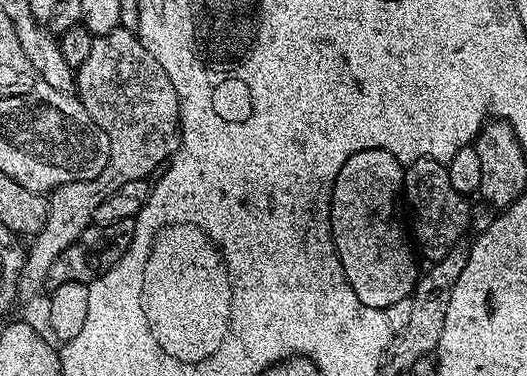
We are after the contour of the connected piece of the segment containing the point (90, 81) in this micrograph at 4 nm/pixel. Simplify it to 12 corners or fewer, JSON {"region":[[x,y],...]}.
{"region":[[133,30],[95,38],[76,98],[108,137],[97,180],[49,192],[18,295],[120,185],[180,142],[178,98]]}

